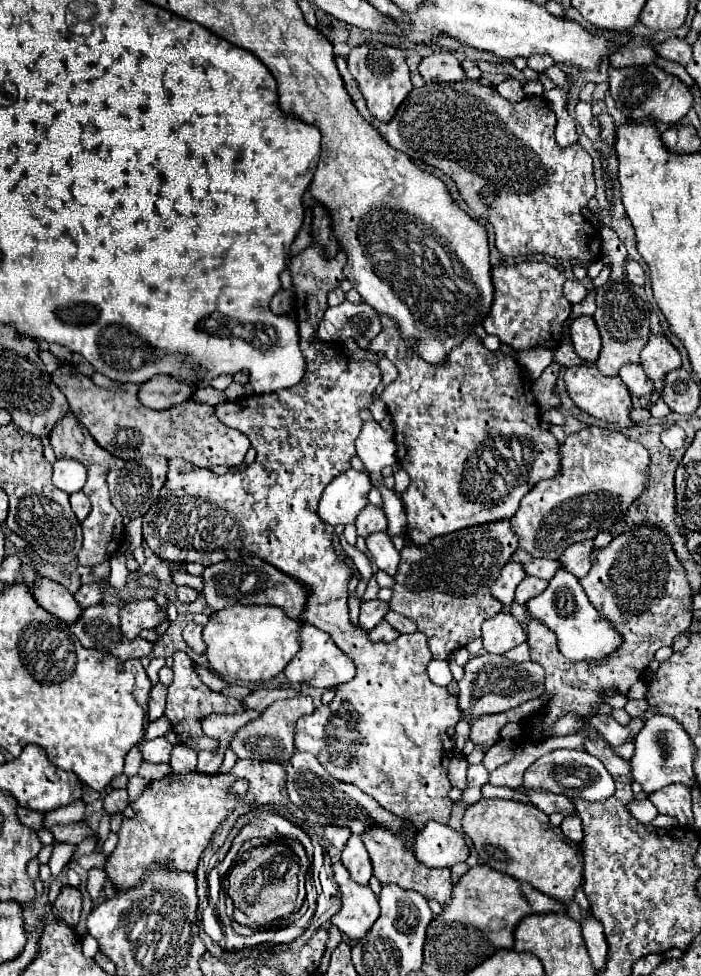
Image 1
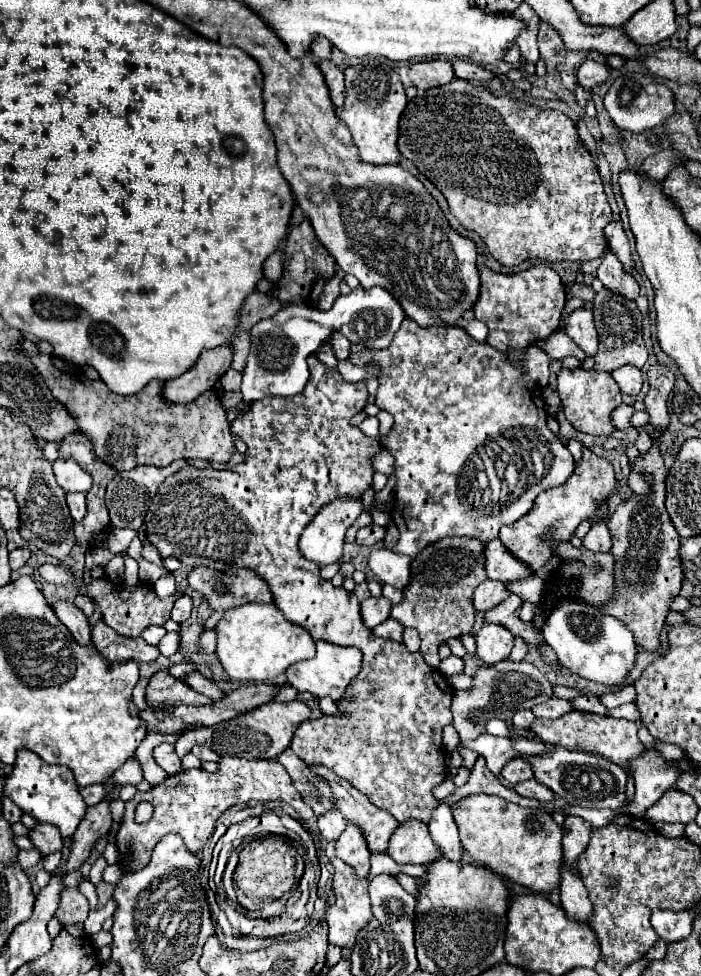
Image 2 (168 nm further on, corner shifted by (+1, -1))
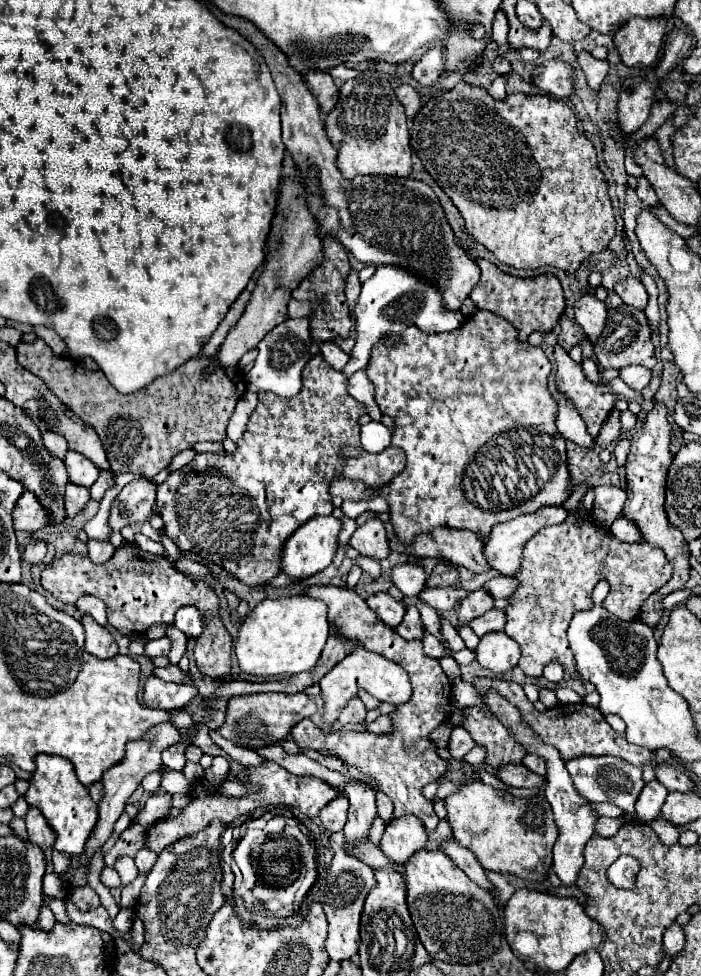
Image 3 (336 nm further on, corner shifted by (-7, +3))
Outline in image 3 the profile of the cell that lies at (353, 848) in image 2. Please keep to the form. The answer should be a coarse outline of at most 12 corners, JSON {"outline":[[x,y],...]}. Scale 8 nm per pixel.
{"outline":[[348,780],[344,836],[358,842],[376,818],[376,790]]}

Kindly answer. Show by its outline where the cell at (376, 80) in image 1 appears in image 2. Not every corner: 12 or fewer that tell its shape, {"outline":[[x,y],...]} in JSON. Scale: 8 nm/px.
{"outline":[[344,70],[360,158],[398,164],[398,120],[408,102],[394,70]]}

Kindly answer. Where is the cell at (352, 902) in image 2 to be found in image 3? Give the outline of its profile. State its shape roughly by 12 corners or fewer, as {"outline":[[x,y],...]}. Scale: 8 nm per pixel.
{"outline":[[342,848],[318,902],[328,920],[330,960],[360,946],[360,914],[372,868]]}

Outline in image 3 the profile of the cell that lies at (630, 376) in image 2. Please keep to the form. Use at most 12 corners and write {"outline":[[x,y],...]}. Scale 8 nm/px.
{"outline":[[626,366],[620,378],[642,392],[652,378],[644,366]]}

